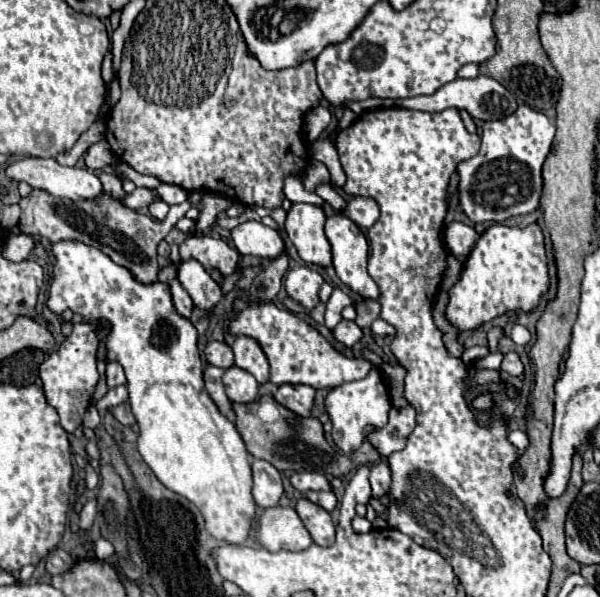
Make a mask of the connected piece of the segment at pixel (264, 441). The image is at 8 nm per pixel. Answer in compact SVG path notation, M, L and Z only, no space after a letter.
M261 399L253 401L253 403L233 405L233 409L237 413L235 425L247 445L247 451L257 459L269 461L279 471L317 471L317 473L323 473L329 477L345 477L351 473L353 467L359 467L363 463L375 463L379 459L377 451L367 441L355 453L351 453L351 459L349 459L349 455L343 457L339 451L335 451L327 443L325 431L323 431L323 425L319 419L295 415L293 411L289 411L283 405L277 405L281 417L275 423L263 423L257 415L259 405L261 405Z

